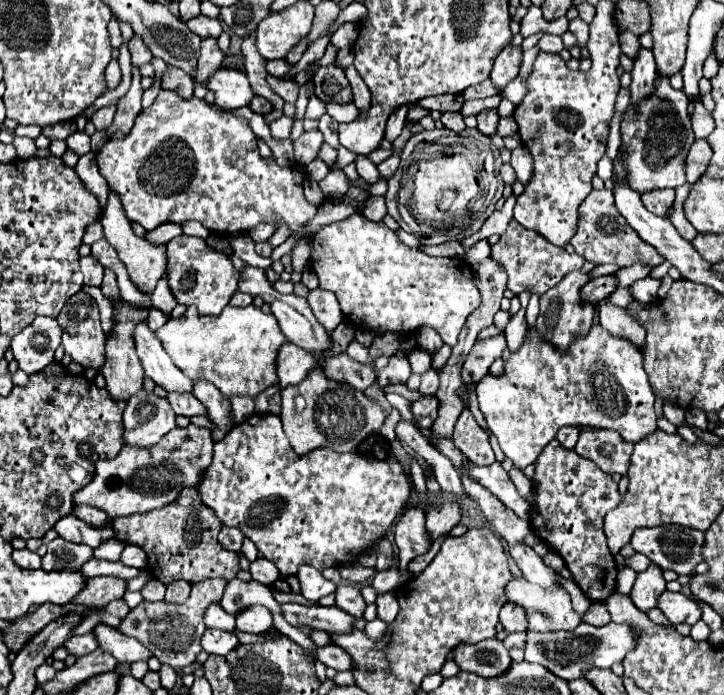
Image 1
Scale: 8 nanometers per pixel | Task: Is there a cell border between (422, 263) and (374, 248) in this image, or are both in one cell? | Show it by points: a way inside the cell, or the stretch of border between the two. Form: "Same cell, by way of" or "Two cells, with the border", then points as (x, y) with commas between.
Same cell, by way of (394, 269)

